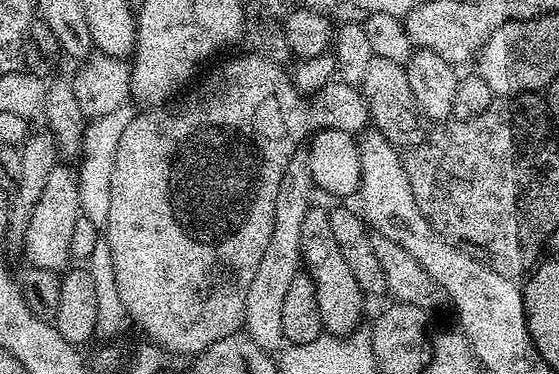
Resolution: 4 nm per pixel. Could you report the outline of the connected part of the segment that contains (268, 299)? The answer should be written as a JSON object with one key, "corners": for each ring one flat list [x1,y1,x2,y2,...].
{"corners":[[298,152,292,157,290,164,286,164,286,172,282,172,282,184,278,184,278,200,274,200,274,232,270,232,266,253,263,254,258,269,254,272,254,280,246,291,243,329,254,340,254,344,258,344,258,348,269,352,279,351,285,345,282,303,294,276,302,270,302,220,306,220,306,212,311,203,308,201,312,194,314,195,314,187,308,156,307,153]]}

